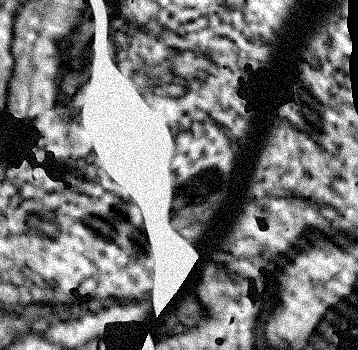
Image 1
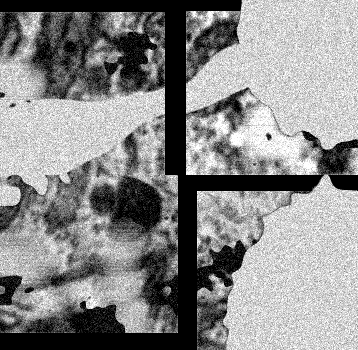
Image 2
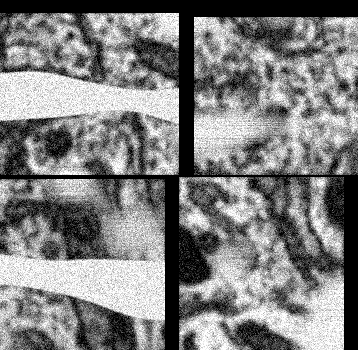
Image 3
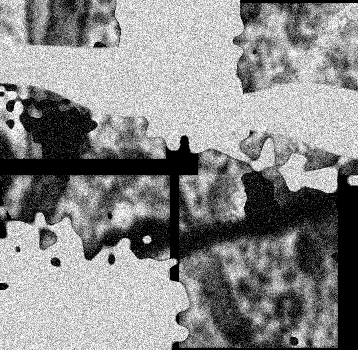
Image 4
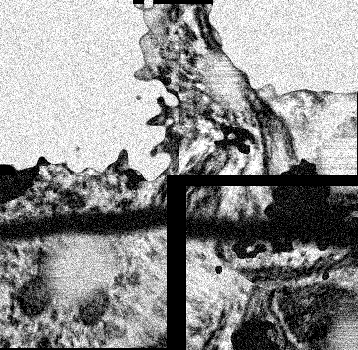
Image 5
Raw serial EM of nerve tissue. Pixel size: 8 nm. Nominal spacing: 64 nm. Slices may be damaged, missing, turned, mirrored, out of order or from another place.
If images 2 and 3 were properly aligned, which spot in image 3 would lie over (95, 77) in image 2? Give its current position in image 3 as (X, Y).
(50, 245)

